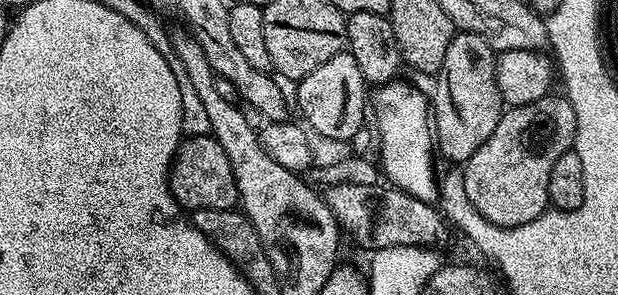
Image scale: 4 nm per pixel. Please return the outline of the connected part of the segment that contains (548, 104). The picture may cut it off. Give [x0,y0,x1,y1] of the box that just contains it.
[461,94,576,228]

